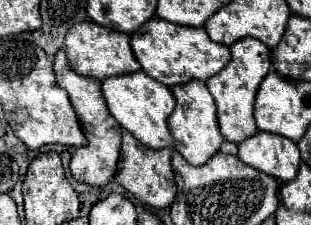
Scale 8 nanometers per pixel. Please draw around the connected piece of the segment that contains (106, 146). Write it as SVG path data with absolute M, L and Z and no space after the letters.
M63 49L55 55L53 59L53 69L59 87L63 87L71 99L71 105L77 113L77 119L81 121L83 133L87 137L87 147L79 147L73 151L71 157L71 175L75 181L91 185L91 187L105 187L115 171L117 171L117 161L119 161L119 149L121 149L121 127L119 123L109 115L105 97L101 93L101 83L95 83L95 79L83 79L81 75L75 75L71 67L67 67L67 57L63 55Z

